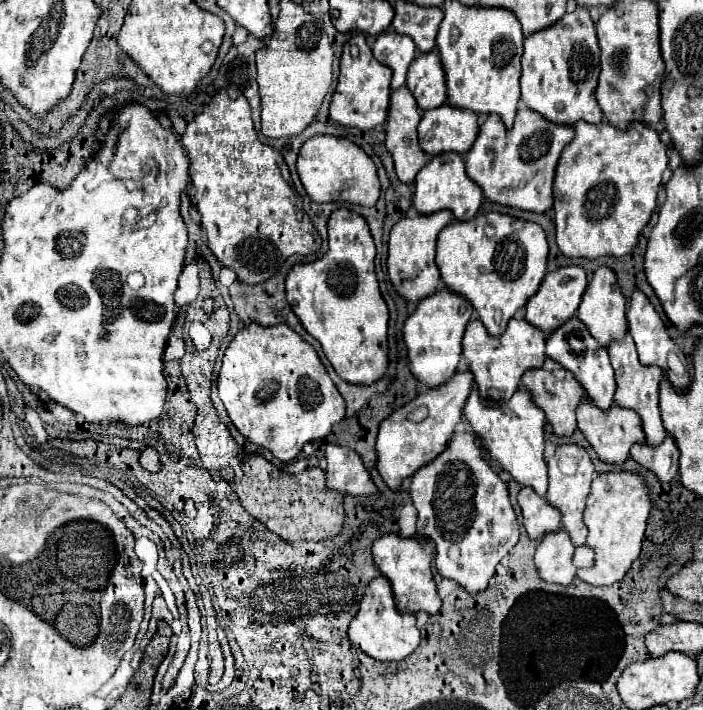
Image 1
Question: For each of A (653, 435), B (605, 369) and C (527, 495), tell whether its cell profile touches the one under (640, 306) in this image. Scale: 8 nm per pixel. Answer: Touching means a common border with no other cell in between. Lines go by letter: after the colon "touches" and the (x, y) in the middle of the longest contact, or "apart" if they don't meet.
A: touches (638, 355)
B: apart
C: apart

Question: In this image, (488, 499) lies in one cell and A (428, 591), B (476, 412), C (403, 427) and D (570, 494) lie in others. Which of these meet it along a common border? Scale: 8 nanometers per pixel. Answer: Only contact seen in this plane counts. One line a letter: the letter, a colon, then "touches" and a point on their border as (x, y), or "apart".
A: touches (434, 548)
B: touches (478, 439)
C: touches (436, 455)
D: apart

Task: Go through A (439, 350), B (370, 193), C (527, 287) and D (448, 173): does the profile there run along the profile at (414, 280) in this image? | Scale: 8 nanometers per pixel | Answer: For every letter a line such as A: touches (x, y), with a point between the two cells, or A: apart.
A: touches (431, 294)
B: apart
C: touches (435, 253)
D: touches (440, 209)

